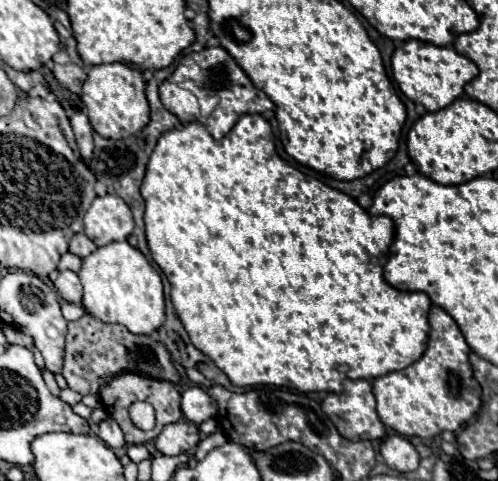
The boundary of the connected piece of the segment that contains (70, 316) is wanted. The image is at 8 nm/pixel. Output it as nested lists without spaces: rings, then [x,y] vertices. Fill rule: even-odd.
[[[62,304],[62,314],[66,320],[78,320],[84,316],[84,308],[78,304]]]

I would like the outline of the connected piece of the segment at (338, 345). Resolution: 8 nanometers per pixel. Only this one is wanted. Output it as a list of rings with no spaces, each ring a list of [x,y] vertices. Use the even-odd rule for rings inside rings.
[[[260,114],[242,116],[234,128],[222,138],[214,140],[212,134],[200,122],[190,122],[182,128],[168,130],[158,138],[156,148],[150,154],[146,174],[140,186],[146,212],[146,240],[154,262],[166,274],[170,282],[170,300],[174,310],[190,336],[190,342],[204,352],[234,386],[286,386],[296,392],[342,392],[344,378],[378,378],[394,370],[404,370],[414,364],[426,350],[428,340],[428,310],[432,306],[424,292],[400,292],[384,280],[384,264],[388,262],[388,248],[394,240],[394,222],[388,216],[370,216],[358,206],[354,198],[338,192],[316,178],[304,176],[300,170],[286,164],[274,148],[272,128]]]

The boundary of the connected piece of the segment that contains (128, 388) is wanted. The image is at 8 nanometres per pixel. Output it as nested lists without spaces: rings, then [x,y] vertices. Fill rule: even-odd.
[[[116,374],[116,378],[112,378],[112,382],[108,382],[108,386],[104,386],[104,390],[100,390],[98,398],[100,398],[100,404],[104,406],[104,410],[110,414],[110,418],[116,420],[118,426],[122,428],[128,446],[130,444],[144,444],[148,440],[154,440],[166,424],[178,422],[182,418],[180,390],[172,382],[156,382],[154,378],[140,378],[140,374]],[[138,400],[150,402],[156,410],[156,426],[150,432],[144,432],[144,430],[136,428],[128,418],[128,406],[132,402],[138,402]]]

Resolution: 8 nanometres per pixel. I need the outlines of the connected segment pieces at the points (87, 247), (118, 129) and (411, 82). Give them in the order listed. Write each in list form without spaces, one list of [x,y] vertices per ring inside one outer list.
[[[74,234],[74,236],[72,236],[70,248],[68,248],[70,254],[76,254],[76,256],[84,258],[84,256],[92,254],[94,250],[96,250],[96,244],[94,244],[86,234]]]
[[[120,62],[92,66],[82,86],[80,98],[84,104],[82,110],[88,116],[94,132],[100,134],[102,138],[112,138],[112,140],[122,140],[138,134],[150,122],[150,106],[144,88],[146,84],[142,80],[142,72],[136,68],[130,68]]]
[[[408,40],[392,54],[392,76],[400,90],[412,100],[420,102],[428,112],[450,106],[464,94],[464,86],[476,78],[478,68],[472,60],[458,54],[454,48],[440,48],[422,40]]]

